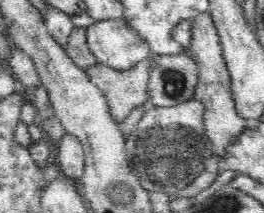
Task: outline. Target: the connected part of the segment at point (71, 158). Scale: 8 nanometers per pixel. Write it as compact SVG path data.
M69 132L63 134L63 138L59 142L57 165L61 175L71 177L80 185L79 180L83 176L83 168L85 168L85 152L77 136Z

